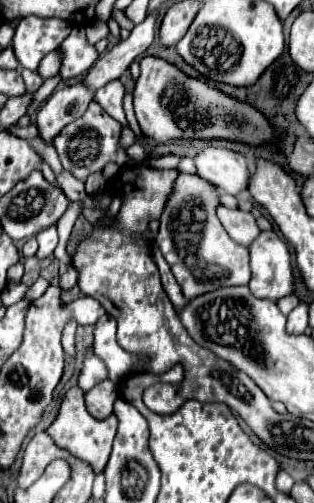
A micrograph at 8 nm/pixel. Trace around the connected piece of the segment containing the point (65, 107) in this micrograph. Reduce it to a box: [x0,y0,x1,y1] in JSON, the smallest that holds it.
[36,80,94,142]

